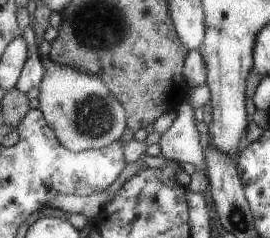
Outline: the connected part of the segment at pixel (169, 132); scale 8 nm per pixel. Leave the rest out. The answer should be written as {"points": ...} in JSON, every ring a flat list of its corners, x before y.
{"points":[[185,99,177,106,176,115,169,119,166,130,160,133,157,156,179,165,191,163,196,170,205,171,204,148,199,144,199,133,193,124,193,110]]}

